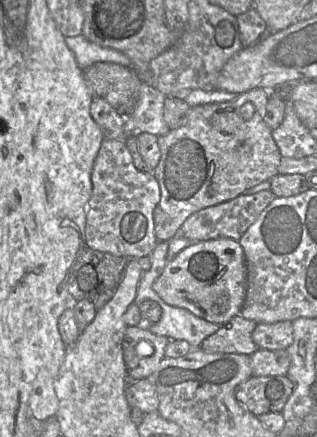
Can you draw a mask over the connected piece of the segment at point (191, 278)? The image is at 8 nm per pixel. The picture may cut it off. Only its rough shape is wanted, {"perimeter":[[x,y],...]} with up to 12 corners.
{"perimeter":[[233,239],[192,243],[153,290],[168,305],[223,325],[247,292]]}

